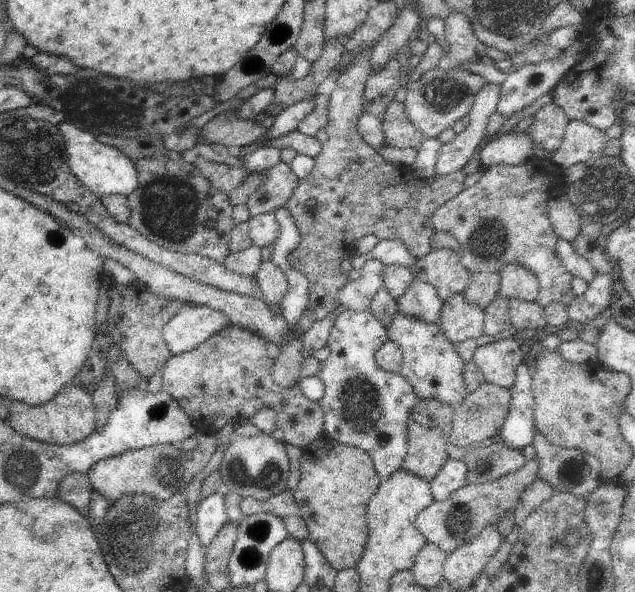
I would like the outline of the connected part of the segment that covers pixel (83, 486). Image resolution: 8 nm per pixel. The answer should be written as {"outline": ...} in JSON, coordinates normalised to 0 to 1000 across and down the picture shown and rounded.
{"outline":[[[112,801],[96,813],[90,836],[94,845],[112,853],[129,873],[139,877],[145,829],[137,802]]]}

